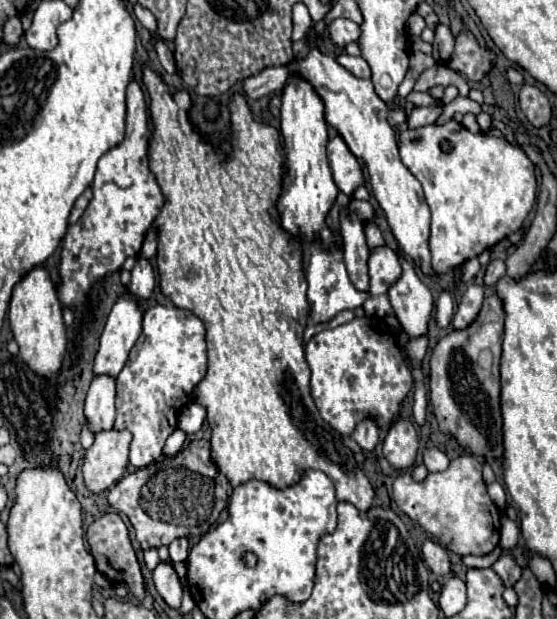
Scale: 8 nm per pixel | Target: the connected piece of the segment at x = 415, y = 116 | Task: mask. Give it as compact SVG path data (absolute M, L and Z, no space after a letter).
M413 108L413 112L407 118L407 128L421 128L421 126L429 126L437 120L437 116L441 114L441 108Z

